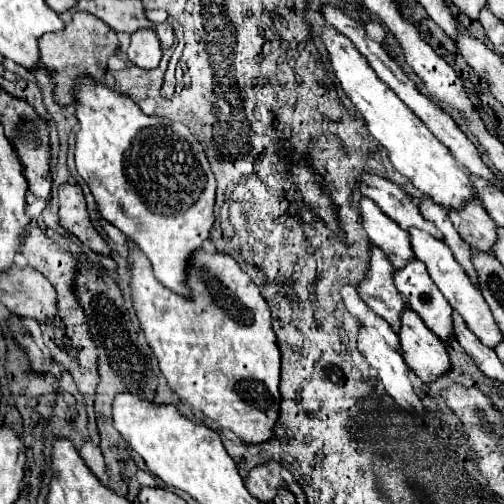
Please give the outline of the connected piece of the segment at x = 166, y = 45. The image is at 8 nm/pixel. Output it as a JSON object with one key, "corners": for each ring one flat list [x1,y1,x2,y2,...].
{"corners":[[160,23,156,27,156,33,158,33,158,39,160,39,160,47,162,51,168,51,174,43,174,33,172,33,172,27,168,23]]}

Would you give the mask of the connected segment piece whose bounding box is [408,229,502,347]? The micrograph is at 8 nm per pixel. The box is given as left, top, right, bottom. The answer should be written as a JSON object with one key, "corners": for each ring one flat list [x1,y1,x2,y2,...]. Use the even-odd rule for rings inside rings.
{"corners":[[408,229,410,235,410,243,414,249,414,255,420,257,420,261,426,263,428,273,432,277,432,281,438,285,438,289,444,293,444,297,448,299,448,303,462,315,462,319,466,321,466,325,470,327,470,331,488,347,494,347,496,343,500,343,502,333,500,329,496,329,496,323,492,321,492,313,484,301,484,297,480,295,480,291,472,285,470,277,464,273,464,269,460,269,460,265,456,263,456,259,452,257,450,249,436,237,428,235,426,231,420,229]]}

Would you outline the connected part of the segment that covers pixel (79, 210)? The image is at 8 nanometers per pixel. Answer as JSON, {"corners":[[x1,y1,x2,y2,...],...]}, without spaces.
{"corners":[[62,183,58,187,58,201,60,201,60,209,58,209,60,227,76,235,84,245,90,245,92,251,100,255,110,255,108,243,100,237,100,233,90,223,82,189,72,183]]}

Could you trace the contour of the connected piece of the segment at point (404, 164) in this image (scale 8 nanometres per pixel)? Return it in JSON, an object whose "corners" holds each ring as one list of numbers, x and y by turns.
{"corners":[[322,27,320,41,328,51,340,87,344,89,356,111,364,117,370,135,388,151,394,169,408,177,422,195,428,195,444,207,458,207,464,205,464,199,474,197,466,169,456,163,452,153,448,153,448,147,436,141,428,127,398,99,398,95,376,77,374,69,360,55,354,43,334,27]]}

